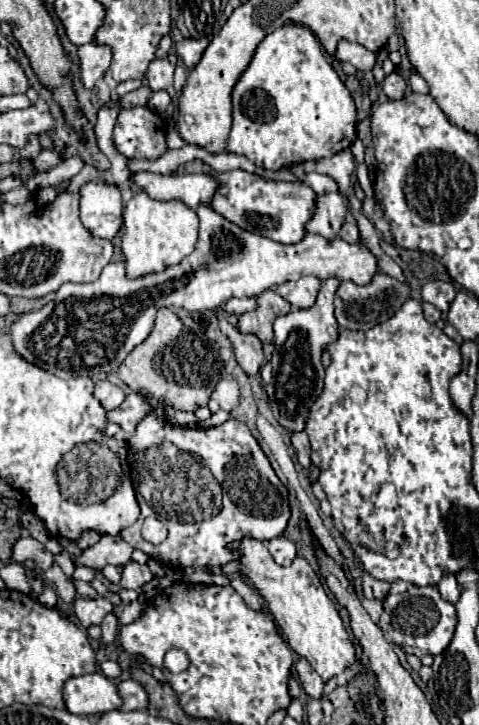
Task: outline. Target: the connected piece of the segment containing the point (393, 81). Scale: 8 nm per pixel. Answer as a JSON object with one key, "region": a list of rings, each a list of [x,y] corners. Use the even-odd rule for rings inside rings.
{"region":[[[392,72],[390,76],[386,76],[386,80],[382,82],[382,90],[384,94],[390,98],[390,100],[400,100],[404,96],[404,90],[406,90],[406,82],[400,74]]]}

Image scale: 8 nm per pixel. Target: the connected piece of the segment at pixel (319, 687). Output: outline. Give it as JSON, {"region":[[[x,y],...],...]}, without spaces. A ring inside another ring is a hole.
{"region":[[[300,658],[296,662],[296,672],[298,672],[298,678],[300,678],[300,684],[302,684],[302,690],[310,696],[310,698],[322,698],[322,690],[324,690],[324,682],[322,678],[310,668],[310,664]]]}

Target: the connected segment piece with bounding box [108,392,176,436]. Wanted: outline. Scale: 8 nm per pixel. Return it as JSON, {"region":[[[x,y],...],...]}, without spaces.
{"region":[[[128,394],[124,404],[112,412],[108,412],[108,422],[116,422],[118,426],[122,426],[122,430],[130,436],[134,434],[134,428],[150,414],[156,414],[158,420],[162,420],[164,424],[168,426],[174,426],[176,420],[162,408],[162,406],[156,406],[156,404],[150,404],[146,402],[144,396],[140,394]]]}

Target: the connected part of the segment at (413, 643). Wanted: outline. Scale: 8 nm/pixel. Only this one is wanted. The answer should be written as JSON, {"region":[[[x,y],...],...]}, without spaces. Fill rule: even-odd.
{"region":[[[410,584],[410,588],[406,592],[390,592],[384,602],[382,602],[382,616],[378,620],[378,628],[396,644],[400,646],[406,654],[414,654],[414,656],[436,656],[442,650],[448,648],[452,636],[454,636],[454,628],[456,628],[456,608],[454,604],[450,604],[448,600],[444,600],[438,592],[436,586],[414,586]]]}

